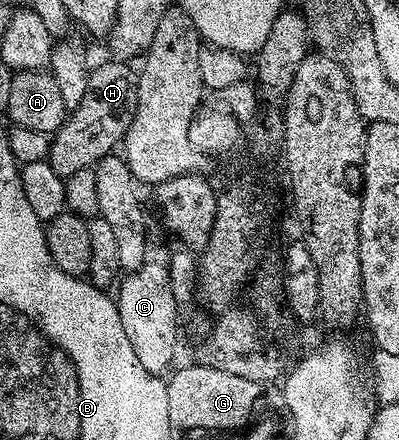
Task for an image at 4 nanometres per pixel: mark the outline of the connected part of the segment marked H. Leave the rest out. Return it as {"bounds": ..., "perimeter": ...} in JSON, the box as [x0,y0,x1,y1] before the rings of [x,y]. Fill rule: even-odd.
{"bounds":[47,59,139,179],"perimeter":[[[118,59],[109,60],[100,65],[95,64],[91,68],[84,98],[74,110],[71,110],[65,124],[51,138],[47,161],[56,175],[60,175],[64,179],[73,177],[76,171],[95,166],[103,158],[109,156],[115,150],[113,148],[117,144],[119,146],[125,140],[128,128],[132,125],[132,119],[135,118],[139,99],[137,74],[126,67],[125,62]]]}

